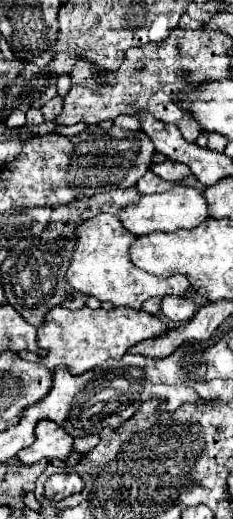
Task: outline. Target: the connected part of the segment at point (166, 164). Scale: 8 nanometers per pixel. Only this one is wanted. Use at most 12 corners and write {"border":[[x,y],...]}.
{"border":[[162,161],[152,169],[170,183],[180,183],[190,175],[184,163]]}

